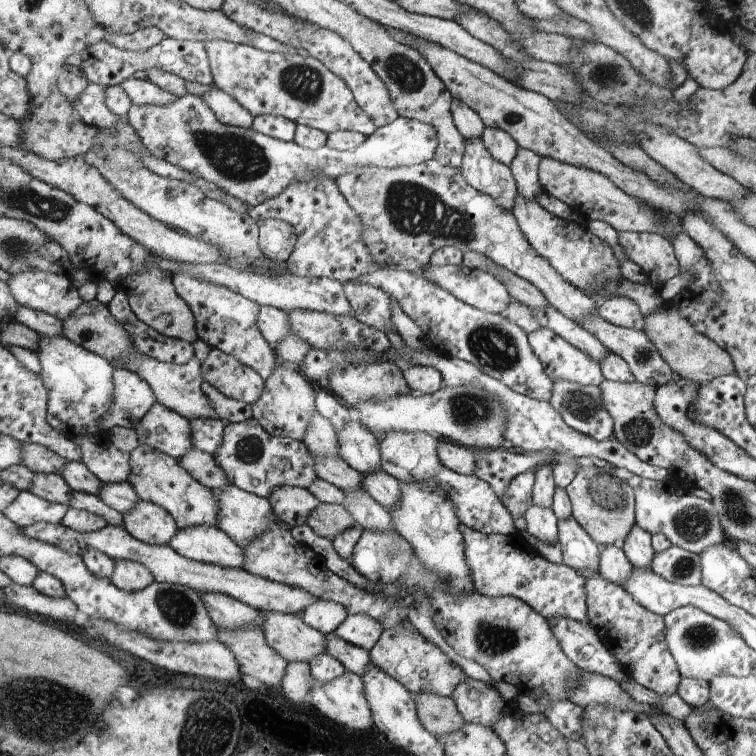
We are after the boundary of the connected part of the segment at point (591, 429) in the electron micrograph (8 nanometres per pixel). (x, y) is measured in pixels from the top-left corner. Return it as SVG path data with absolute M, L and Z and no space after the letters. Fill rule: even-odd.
M557 379L554 382L552 397L549 402L564 417L566 423L571 425L571 428L583 435L595 437L600 441L614 436L615 419L607 410L600 385L579 385L576 382Z

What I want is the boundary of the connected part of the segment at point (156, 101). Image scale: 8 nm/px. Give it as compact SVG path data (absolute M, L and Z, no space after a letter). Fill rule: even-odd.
M133 76L122 82L121 86L129 94L133 106L143 105L168 105L174 103L178 96L170 90L161 88L151 79L138 79Z

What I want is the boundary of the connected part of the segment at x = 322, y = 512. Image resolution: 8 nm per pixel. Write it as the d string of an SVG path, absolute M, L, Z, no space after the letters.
M319 503L307 516L306 522L319 536L334 539L357 521L339 503Z

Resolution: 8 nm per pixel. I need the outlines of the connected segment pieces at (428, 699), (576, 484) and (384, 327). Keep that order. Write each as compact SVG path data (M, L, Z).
M435 693L414 695L419 718L425 728L439 738L464 727L464 718L453 697L444 697Z
M581 467L576 479L566 488L572 502L572 515L579 524L600 544L623 544L636 524L636 494L625 479L618 478L609 469Z
M345 281L343 283L346 295L352 304L353 314L372 327L387 332L393 328L390 296L382 288L371 283Z

